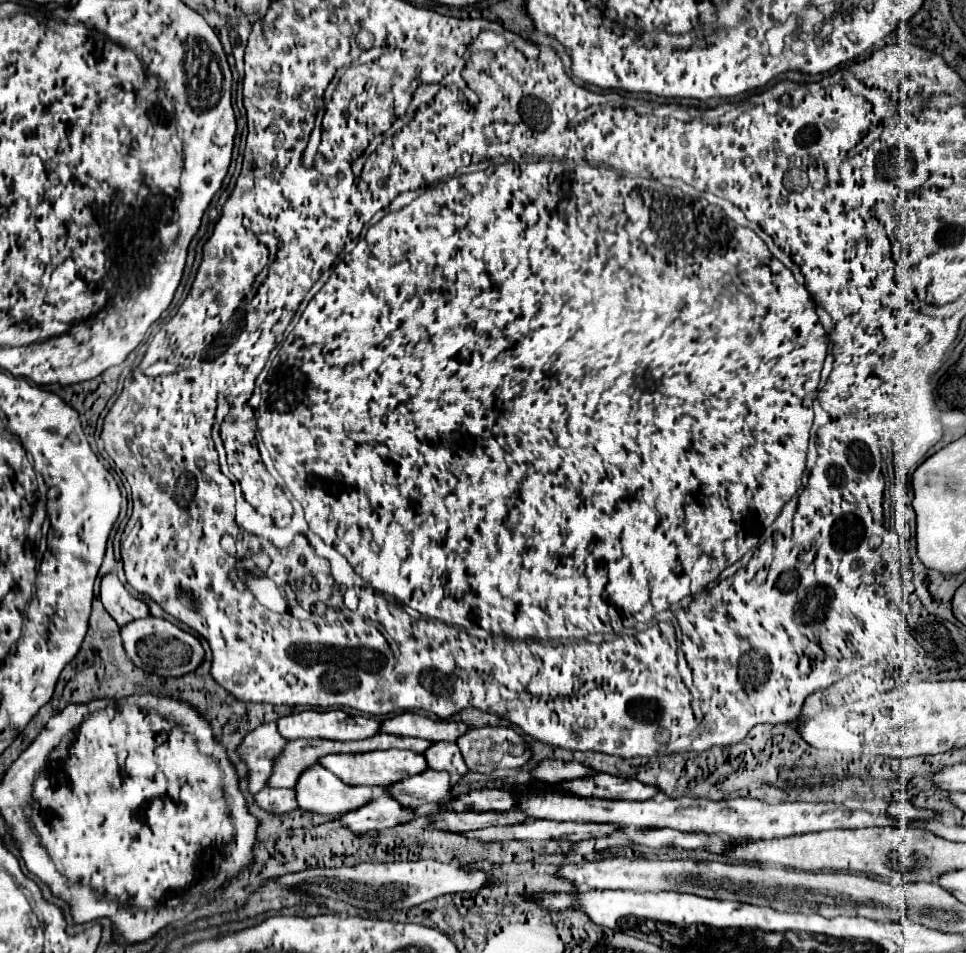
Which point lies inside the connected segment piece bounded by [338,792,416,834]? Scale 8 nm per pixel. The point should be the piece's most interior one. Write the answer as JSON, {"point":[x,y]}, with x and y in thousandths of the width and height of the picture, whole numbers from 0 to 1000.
{"point":[398,852]}

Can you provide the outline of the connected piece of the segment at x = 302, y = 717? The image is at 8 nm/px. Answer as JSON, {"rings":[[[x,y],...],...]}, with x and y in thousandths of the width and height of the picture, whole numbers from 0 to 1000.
{"rings":[[[317,745],[288,756],[288,766],[296,776],[342,774],[342,776],[377,776],[393,770],[393,756],[364,751],[354,745],[327,747]]]}

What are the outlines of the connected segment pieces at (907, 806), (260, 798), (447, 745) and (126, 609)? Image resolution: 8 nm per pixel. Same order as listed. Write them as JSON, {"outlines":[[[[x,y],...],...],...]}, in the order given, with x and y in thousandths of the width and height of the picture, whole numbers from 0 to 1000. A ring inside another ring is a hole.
{"outlines":[[[[932,839],[932,842],[925,842],[921,844],[919,848],[919,854],[930,858],[932,863],[948,863],[948,860],[963,860],[963,858],[971,858],[967,852],[963,850],[952,850],[952,848],[946,848],[940,839]]],[[[273,827],[263,837],[269,844],[269,848],[280,850],[280,852],[288,852],[288,854],[294,854],[294,852],[300,852],[300,850],[306,850],[308,848],[306,829],[304,827],[302,829]]],[[[451,779],[447,785],[439,789],[439,793],[447,808],[460,808],[472,814],[484,812],[484,804],[476,791],[476,785],[468,779]]],[[[116,600],[108,604],[104,615],[104,630],[108,638],[114,642],[114,646],[124,655],[130,657],[137,651],[153,648],[155,638],[145,627],[135,625],[135,621],[128,617],[128,613],[122,609],[122,604]]]]}

